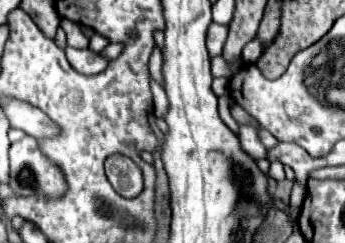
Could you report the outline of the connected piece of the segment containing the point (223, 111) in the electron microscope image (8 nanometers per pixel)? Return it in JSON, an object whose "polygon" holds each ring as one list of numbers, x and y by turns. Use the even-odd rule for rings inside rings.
{"polygon":[[225,96,219,98,219,114,221,114,221,118,233,128,233,132,237,132,237,122,233,120,233,116,231,116,231,112,229,112,229,100,227,100]]}

